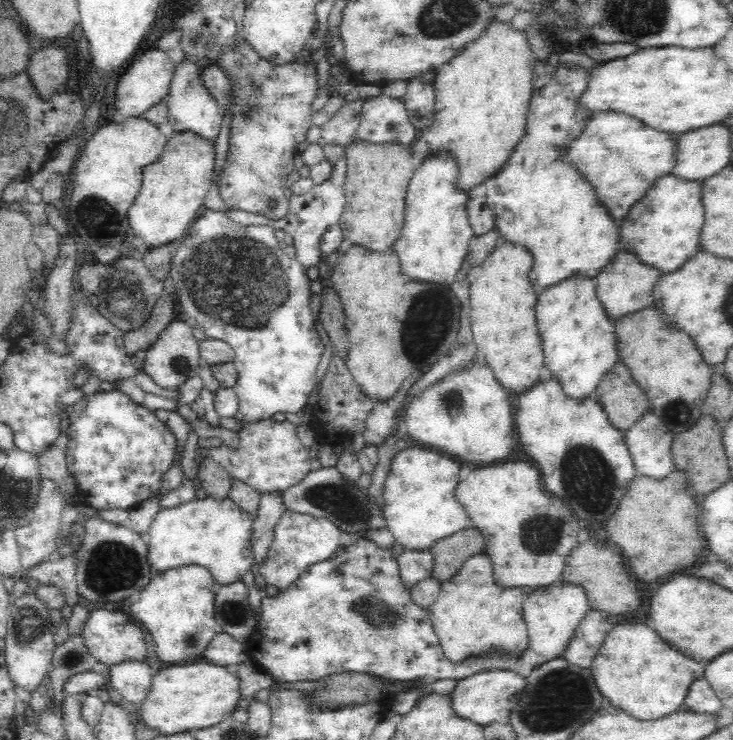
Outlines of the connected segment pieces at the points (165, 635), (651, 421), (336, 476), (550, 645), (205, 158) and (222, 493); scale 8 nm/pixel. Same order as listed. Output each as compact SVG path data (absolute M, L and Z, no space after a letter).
M186 566L156 574L137 594L130 605L130 618L150 634L158 662L188 665L204 660L204 650L222 633L215 619L212 586L214 582L206 569Z
M647 412L622 435L638 475L664 480L675 471L671 454L674 435L656 416Z
M335 467L314 470L296 486L281 495L287 510L297 513L310 513L316 517L324 517L345 533L362 533L369 530L368 499L365 490L350 486L349 482L336 471Z
M557 581L556 585L544 592L538 590L528 594L523 615L527 624L530 650L540 654L544 660L562 657L589 610L585 592L579 586L566 585L561 581Z
M169 134L168 144L160 158L144 169L141 189L127 217L131 231L150 250L186 236L210 188L214 157L214 146L192 134Z
M210 462L200 464L196 484L202 486L212 500L216 502L228 500L233 486L232 482L231 476L220 469L220 466Z

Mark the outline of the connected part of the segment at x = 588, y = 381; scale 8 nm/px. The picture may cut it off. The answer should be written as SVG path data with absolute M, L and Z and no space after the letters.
M572 278L572 280L562 282L559 286L554 286L551 290L538 293L535 317L544 368L548 370L551 380L560 385L560 389L568 399L575 402L589 400L604 374L612 370L619 361L613 323L604 316L599 300L595 298L593 281L587 278Z

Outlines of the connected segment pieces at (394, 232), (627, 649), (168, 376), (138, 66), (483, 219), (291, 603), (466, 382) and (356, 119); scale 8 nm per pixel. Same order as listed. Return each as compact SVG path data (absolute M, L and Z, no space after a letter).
M358 142L345 149L348 149L347 176L343 187L345 206L338 222L344 242L364 250L372 250L372 244L378 238L384 238L384 234L388 234L390 244L398 242L404 220L404 196L416 167L409 148Z
M622 624L607 634L594 657L591 674L596 686L611 705L636 720L660 720L685 710L691 686L705 678L706 666L664 646L650 626Z
M184 316L176 317L158 335L156 342L146 350L146 360L143 369L156 383L163 388L173 390L176 385L184 382L193 374L198 374L202 363L199 353L199 343L192 333L193 327L186 323Z
M157 47L140 54L136 60L131 60L120 71L115 92L116 108L124 114L125 118L142 116L163 96L169 94L172 78L175 77L177 68L178 66L169 58L168 53Z
M485 185L478 186L468 194L466 215L476 236L486 234L486 232L495 228L495 220L487 201L487 188Z
M358 539L352 542L350 546L340 545L332 556L322 562L317 562L314 566L310 566L304 574L300 574L300 578L289 586L288 588L280 590L277 596L267 597L264 595L262 598L262 622L257 625L256 631L260 634L260 644L258 644L256 651L247 653L249 660L258 668L258 671L268 674L273 683L278 682L298 682L298 680L318 680L322 676L328 676L328 674L342 673L369 673L375 675L384 680L387 679L394 683L406 683L406 682L419 682L423 680L423 683L434 683L436 680L462 680L469 678L478 672L484 670L511 670L520 662L515 658L472 658L464 664L452 664L448 662L448 659L444 656L442 647L439 643L439 638L434 632L429 614L426 614L423 610L417 608L412 602L410 593L408 590L401 588L401 582L399 577L399 566L397 560L392 558L389 550L383 550L382 547L377 546L374 541L367 539Z
M482 362L470 373L453 373L420 391L405 409L406 432L414 446L434 451L452 461L492 466L512 454L514 434L512 406L508 392L495 381L491 370Z
M362 100L345 102L335 115L321 126L321 136L332 144L346 145L353 132L359 127Z

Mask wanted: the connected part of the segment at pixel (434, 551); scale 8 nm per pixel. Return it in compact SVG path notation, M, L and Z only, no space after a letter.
M472 527L440 539L429 548L433 560L431 578L440 584L452 580L466 561L483 554L483 550L483 539Z

